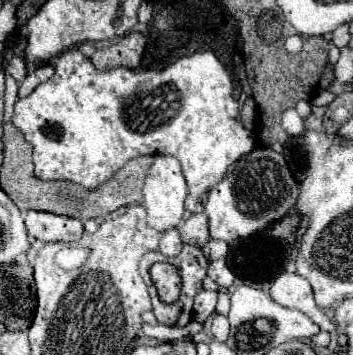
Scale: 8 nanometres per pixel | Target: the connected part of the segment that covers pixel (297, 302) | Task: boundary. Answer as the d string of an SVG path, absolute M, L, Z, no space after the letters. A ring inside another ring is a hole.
M282 272L272 282L270 296L272 296L272 300L276 300L278 304L282 304L286 308L296 308L296 310L304 312L323 331L331 333L332 330L336 330L334 321L324 314L324 310L320 310L316 306L314 296L312 296L312 286L308 284L308 280L304 280L296 272Z

